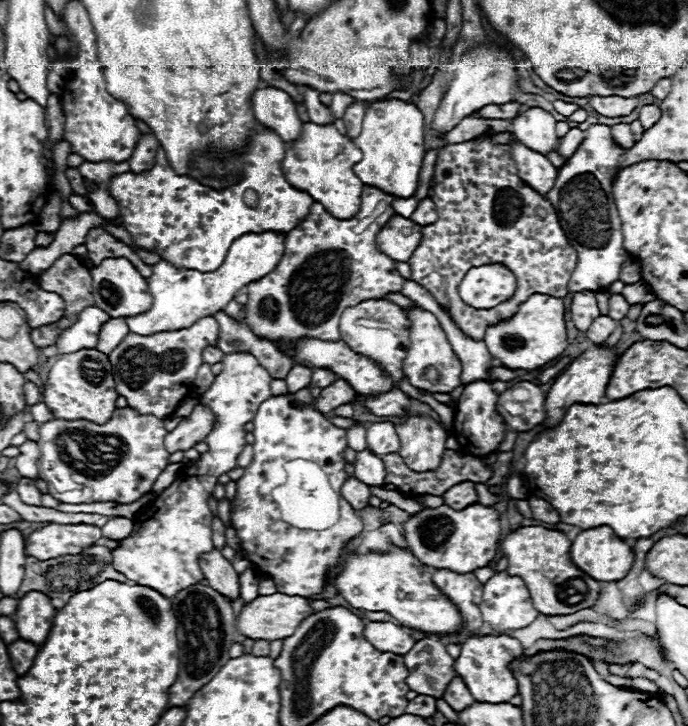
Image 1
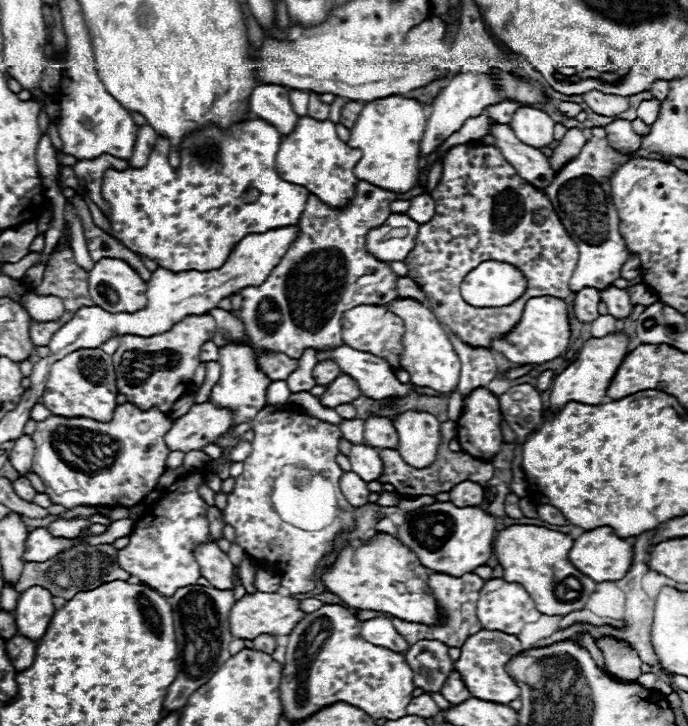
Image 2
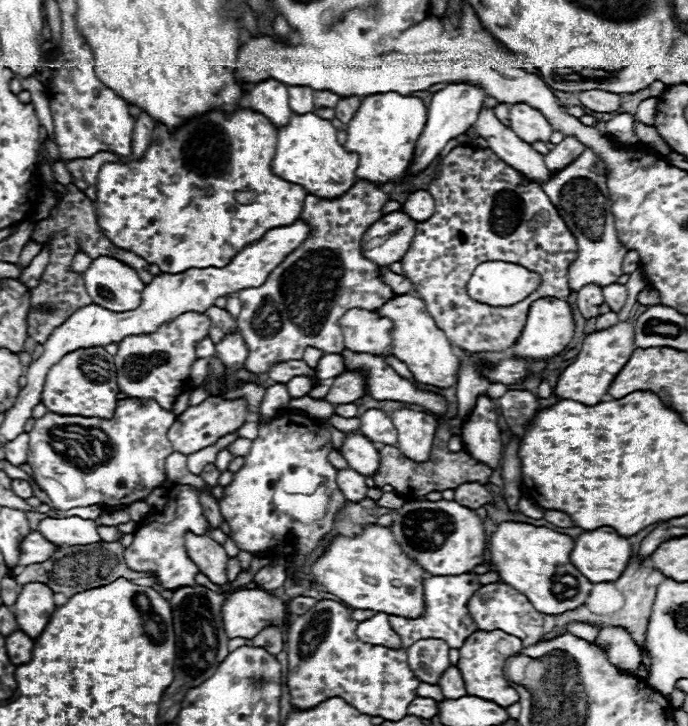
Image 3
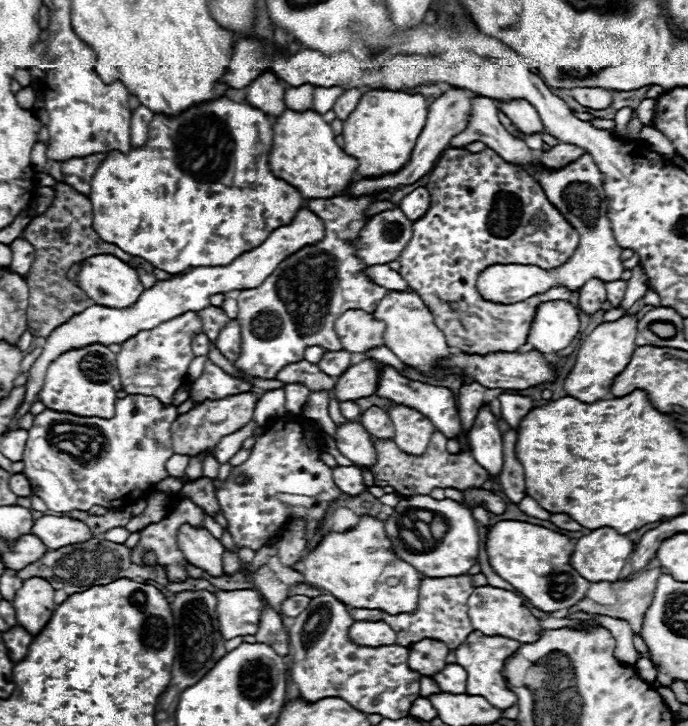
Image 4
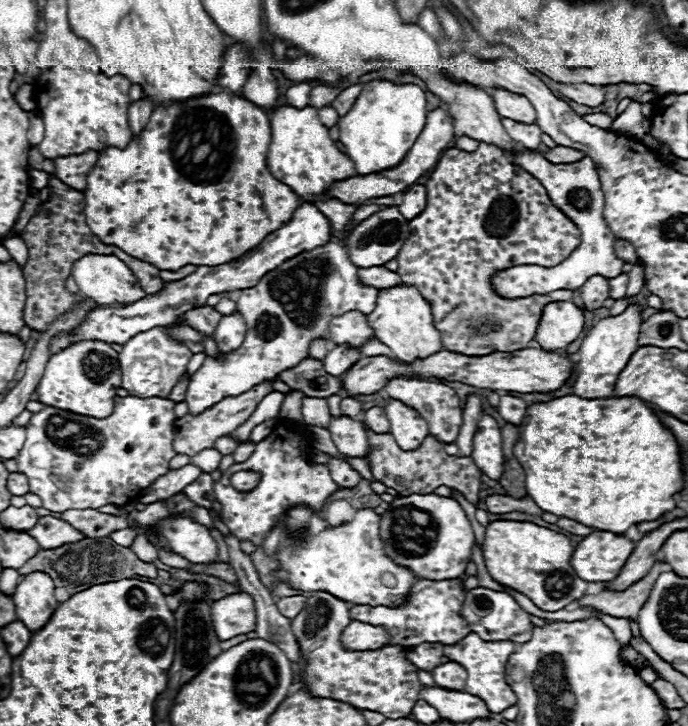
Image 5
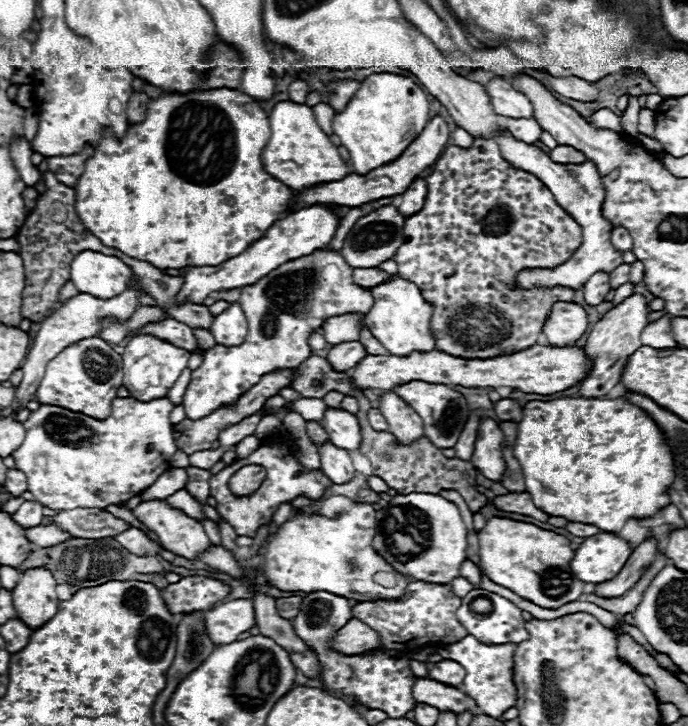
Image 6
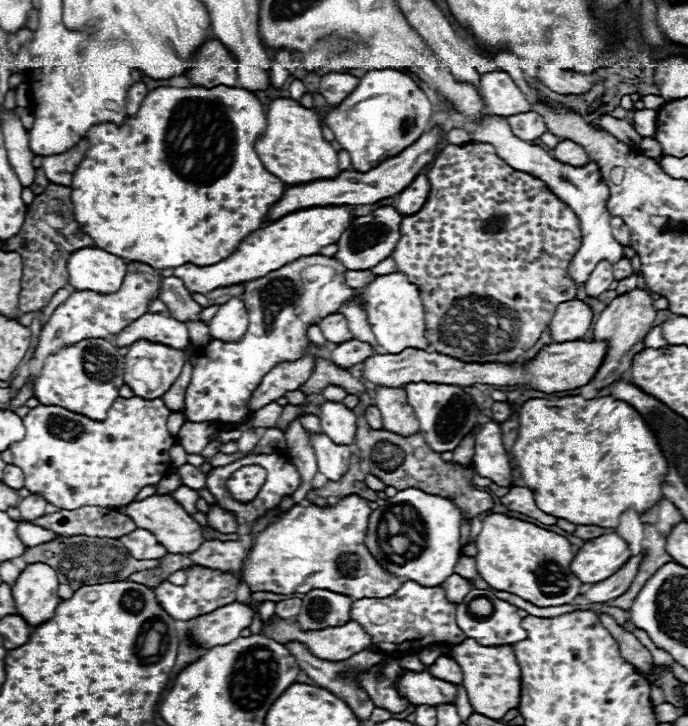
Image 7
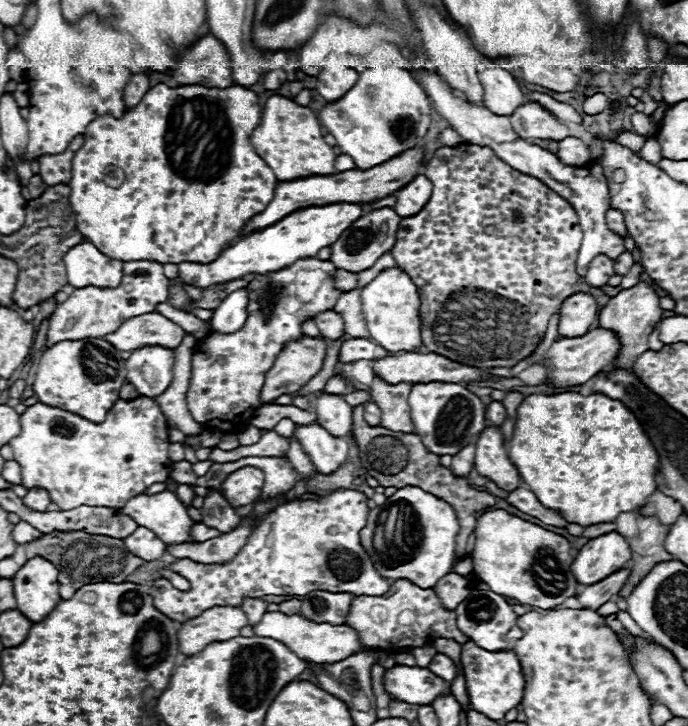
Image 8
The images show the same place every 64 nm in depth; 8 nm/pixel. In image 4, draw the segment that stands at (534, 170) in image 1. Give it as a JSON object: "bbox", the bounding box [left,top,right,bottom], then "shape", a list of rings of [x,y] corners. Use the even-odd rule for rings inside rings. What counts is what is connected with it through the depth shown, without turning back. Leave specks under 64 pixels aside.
{"bbox":[450,94,538,168],"shape":[[[472,94],[470,102],[472,102],[472,110],[470,110],[468,126],[450,140],[452,148],[462,148],[466,146],[466,142],[480,140],[494,152],[502,154],[502,158],[506,158],[506,162],[510,164],[520,164],[524,168],[538,164],[538,156],[524,142],[518,142],[518,138],[514,138],[500,124],[498,108],[492,98],[482,94]]]}

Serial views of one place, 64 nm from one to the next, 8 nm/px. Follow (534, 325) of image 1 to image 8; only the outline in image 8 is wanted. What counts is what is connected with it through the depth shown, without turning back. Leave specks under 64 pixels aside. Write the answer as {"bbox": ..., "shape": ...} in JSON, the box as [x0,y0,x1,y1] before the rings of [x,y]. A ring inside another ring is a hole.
{"bbox":[560,292,598,338],"shape":[[[576,292],[562,304],[560,334],[566,338],[582,336],[598,318],[598,302],[588,292]]]}

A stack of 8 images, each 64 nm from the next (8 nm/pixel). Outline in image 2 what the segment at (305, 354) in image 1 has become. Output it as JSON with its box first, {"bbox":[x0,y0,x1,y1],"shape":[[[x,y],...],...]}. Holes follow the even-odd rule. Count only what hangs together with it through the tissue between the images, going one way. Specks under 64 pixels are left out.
{"bbox":[318,344,412,398],"shape":[[[346,344],[332,352],[318,350],[318,360],[322,358],[334,358],[340,370],[344,374],[350,374],[358,382],[362,394],[368,398],[406,398],[412,392],[412,384],[402,384],[384,358],[350,350],[350,346]]]}

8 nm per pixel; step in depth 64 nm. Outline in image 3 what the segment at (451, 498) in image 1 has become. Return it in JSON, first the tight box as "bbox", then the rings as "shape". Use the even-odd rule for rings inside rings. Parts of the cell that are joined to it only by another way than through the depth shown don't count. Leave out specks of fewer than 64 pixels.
{"bbox":[456,482,494,510],"shape":[[[472,482],[472,484],[462,484],[462,486],[458,486],[456,490],[456,502],[458,504],[462,504],[462,506],[466,506],[466,508],[472,508],[472,510],[476,510],[476,508],[480,508],[480,506],[484,506],[484,504],[492,504],[494,502],[494,498],[492,498],[492,494],[484,488],[484,486],[480,486],[480,484],[476,484],[476,482]]]}

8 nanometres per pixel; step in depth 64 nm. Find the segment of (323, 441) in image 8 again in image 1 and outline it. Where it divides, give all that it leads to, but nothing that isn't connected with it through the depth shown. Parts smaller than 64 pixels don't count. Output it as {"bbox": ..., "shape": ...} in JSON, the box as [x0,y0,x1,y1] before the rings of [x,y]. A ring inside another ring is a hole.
{"bbox":[340,476,372,510],"shape":[[[348,476],[348,478],[346,478],[346,482],[342,484],[340,492],[342,492],[342,496],[348,500],[348,504],[350,504],[354,510],[366,508],[366,506],[368,506],[368,498],[372,496],[370,490],[368,490],[368,486],[366,486],[364,482],[360,482],[358,478],[354,478],[354,476]]]}

